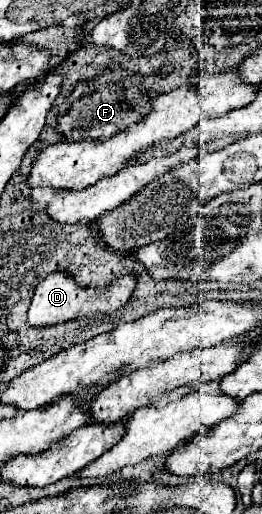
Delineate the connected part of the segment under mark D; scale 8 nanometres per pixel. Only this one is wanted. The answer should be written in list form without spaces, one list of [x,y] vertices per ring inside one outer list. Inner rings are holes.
[[[55,271],[53,275],[47,275],[35,287],[35,295],[33,295],[33,301],[29,307],[29,325],[39,327],[39,325],[61,323],[61,321],[67,321],[73,317],[91,317],[95,313],[113,313],[127,303],[135,285],[137,285],[135,271],[115,277],[105,287],[77,287],[77,281],[73,275],[69,275],[69,271]]]

